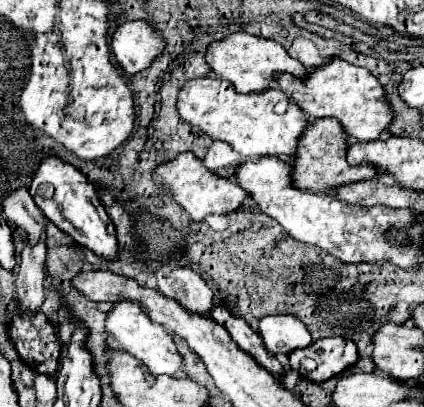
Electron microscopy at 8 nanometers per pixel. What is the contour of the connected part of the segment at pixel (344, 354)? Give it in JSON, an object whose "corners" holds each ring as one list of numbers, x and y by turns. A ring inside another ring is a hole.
{"corners":[[320,338,312,342,308,348,294,350,290,354,290,364,294,370,308,376,312,382,324,382,332,376,342,374,346,368,354,366,358,362,358,348,352,340,346,338],[304,358,312,358,316,362,316,368,312,372,306,372,302,366]]}

